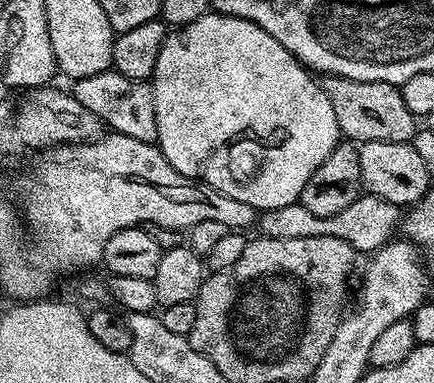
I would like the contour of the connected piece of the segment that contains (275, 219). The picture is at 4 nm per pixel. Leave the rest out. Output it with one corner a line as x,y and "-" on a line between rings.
369,193
359,194
348,209
336,213
332,217
316,217
304,209
301,201
292,205
284,205
280,209
268,209
261,212
256,219
256,227
259,227
261,234
268,239
291,239
292,237
316,237
317,235
327,235
337,239
346,239
353,245
355,252
374,253
379,248
385,247
391,242
393,235
400,227
399,204
392,201
384,201
380,197

